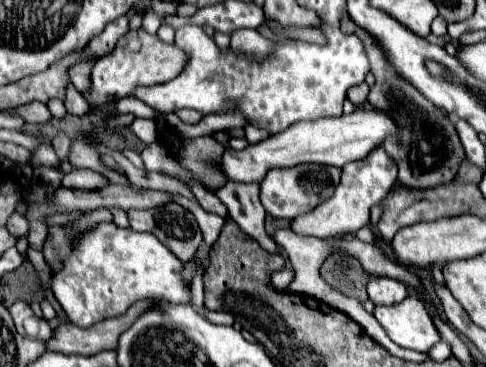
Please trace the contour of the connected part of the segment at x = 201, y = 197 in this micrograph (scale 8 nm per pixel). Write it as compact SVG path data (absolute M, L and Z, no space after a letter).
M189 184L189 188L191 188L193 194L197 196L197 200L199 200L199 204L201 204L203 210L207 210L207 212L215 212L215 214L219 214L221 218L227 216L227 208L225 208L225 204L223 204L217 196L213 196L209 190L205 190L203 186L197 186L197 184Z

